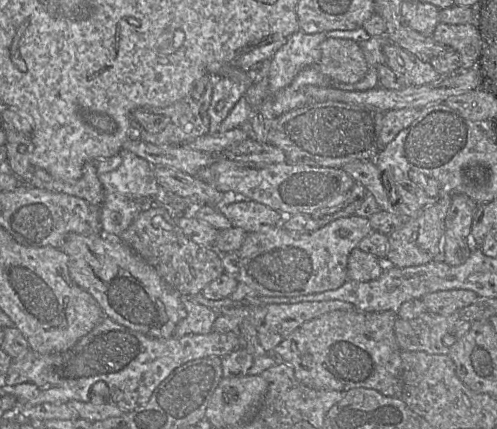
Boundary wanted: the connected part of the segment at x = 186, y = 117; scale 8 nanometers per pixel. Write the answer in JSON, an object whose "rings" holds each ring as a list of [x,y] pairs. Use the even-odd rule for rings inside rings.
{"rings":[[[203,76],[186,97],[168,107],[143,106],[134,109],[131,113],[131,123],[136,137],[155,145],[186,145],[208,134],[210,127],[208,108],[215,83],[219,78],[222,77]]]}

